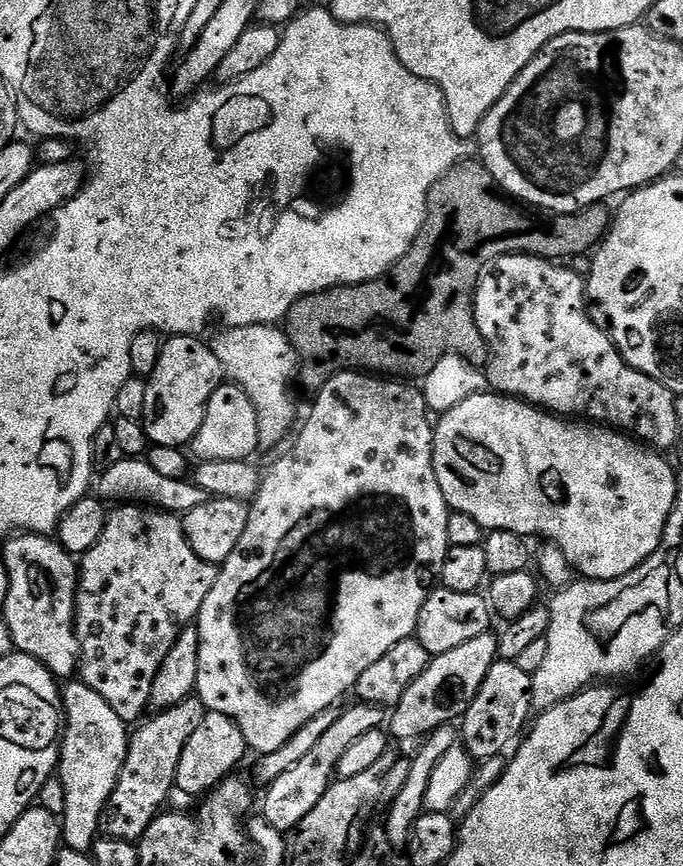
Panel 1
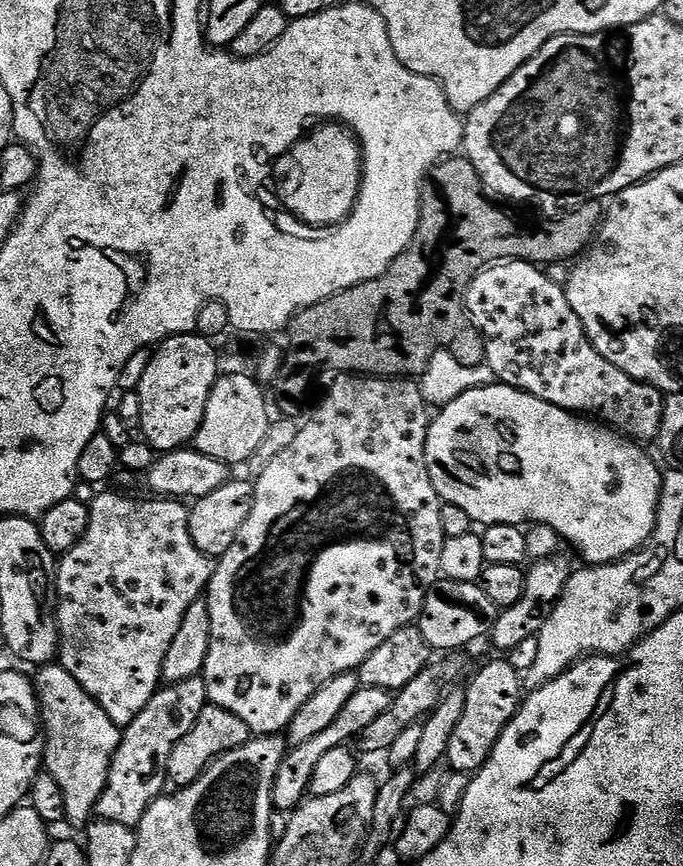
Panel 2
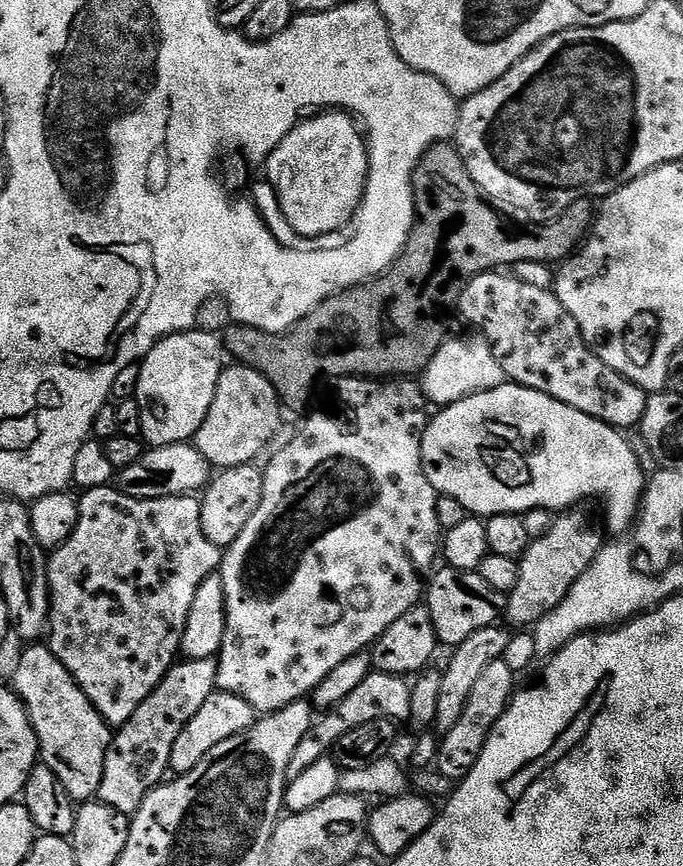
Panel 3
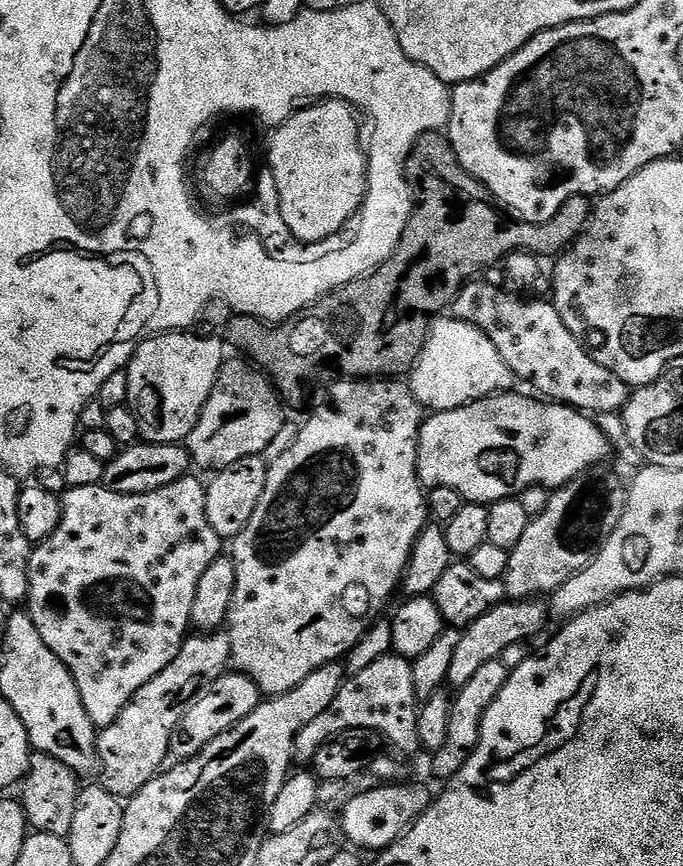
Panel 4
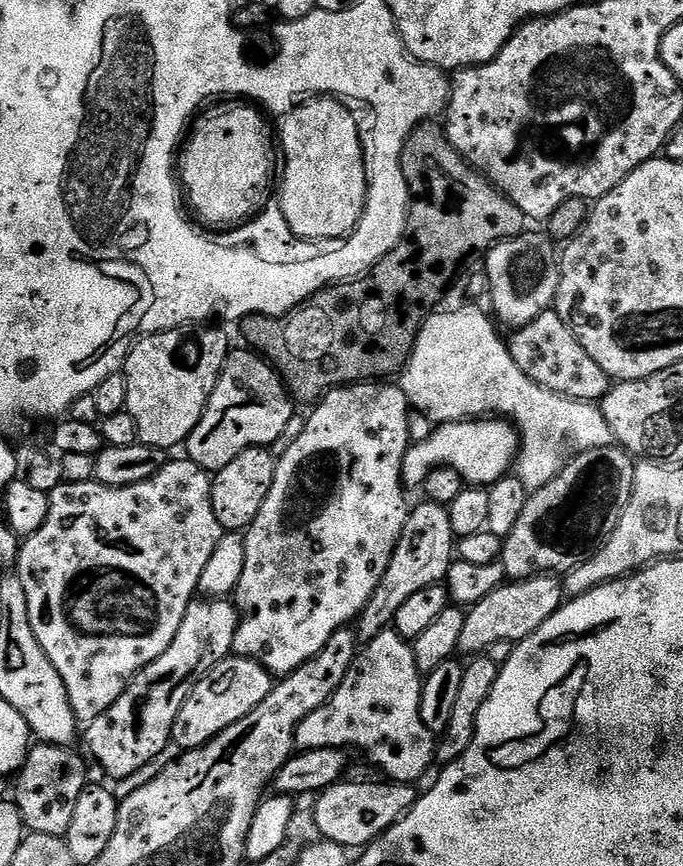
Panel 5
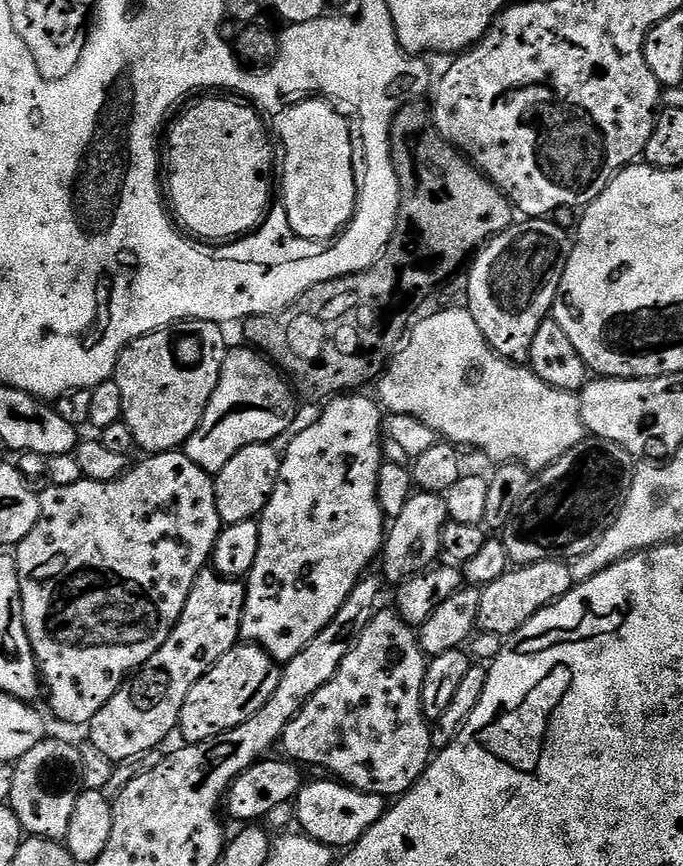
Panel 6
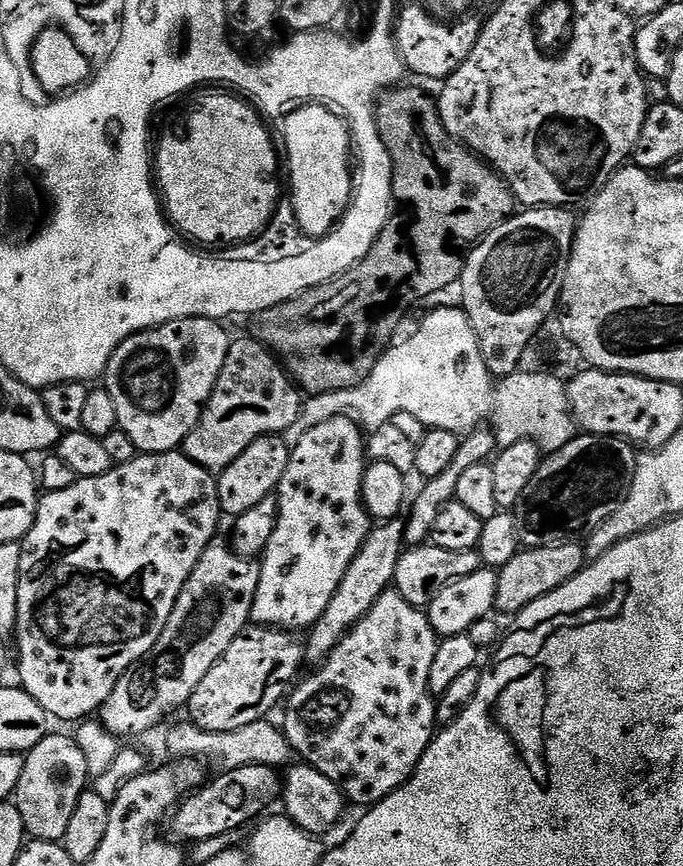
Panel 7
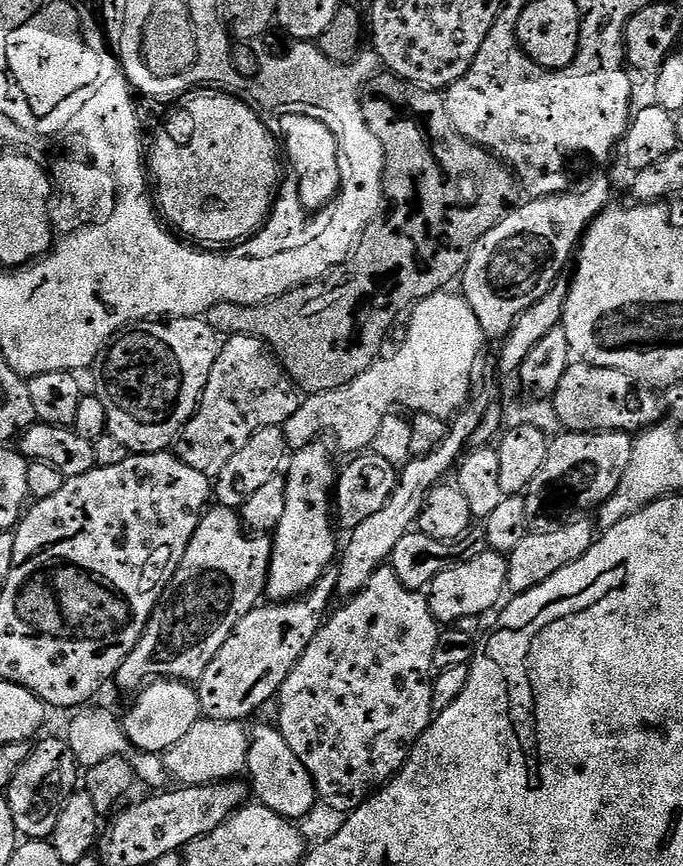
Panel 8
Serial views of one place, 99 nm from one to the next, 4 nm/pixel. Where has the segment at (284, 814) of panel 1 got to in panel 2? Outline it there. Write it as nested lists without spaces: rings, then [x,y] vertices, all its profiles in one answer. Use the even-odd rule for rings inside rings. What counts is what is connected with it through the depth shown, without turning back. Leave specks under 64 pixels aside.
[[[360,687],[358,694],[354,694],[354,698],[350,698],[350,702],[342,710],[342,714],[338,714],[338,718],[334,718],[334,722],[329,729],[312,738],[310,742],[303,743],[298,748],[292,748],[278,766],[278,778],[274,778],[273,809],[277,813],[284,812],[283,814],[295,812],[309,795],[314,766],[318,766],[318,762],[330,750],[345,747],[349,742],[355,741],[360,732],[366,730],[366,726],[370,726],[370,722],[374,722],[374,718],[386,714],[386,710],[392,705],[393,699],[393,693],[386,690]]]

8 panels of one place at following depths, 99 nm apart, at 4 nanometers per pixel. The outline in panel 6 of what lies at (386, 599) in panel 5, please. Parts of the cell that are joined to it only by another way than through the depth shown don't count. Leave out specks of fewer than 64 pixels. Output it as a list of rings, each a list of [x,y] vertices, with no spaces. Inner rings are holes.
[[[418,492],[407,500],[401,514],[393,519],[388,535],[385,537],[382,553],[384,572],[382,571],[382,574],[389,585],[398,586],[410,577],[427,571],[428,568],[435,565],[442,554],[442,532],[448,520],[448,507],[445,497],[439,493]]]

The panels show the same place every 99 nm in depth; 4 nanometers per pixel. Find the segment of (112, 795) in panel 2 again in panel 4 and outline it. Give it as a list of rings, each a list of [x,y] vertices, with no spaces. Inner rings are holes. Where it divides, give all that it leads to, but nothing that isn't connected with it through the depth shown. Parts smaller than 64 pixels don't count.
[[[212,634],[199,638],[201,640],[185,639],[178,658],[130,698],[114,723],[99,729],[96,738],[98,768],[101,773],[104,771],[102,786],[110,790],[110,794],[121,798],[134,797],[146,782],[160,775],[165,767],[164,759],[169,759],[172,735],[184,709],[200,695],[209,680],[224,675],[232,658],[232,643],[226,638],[215,640],[217,637]]]

